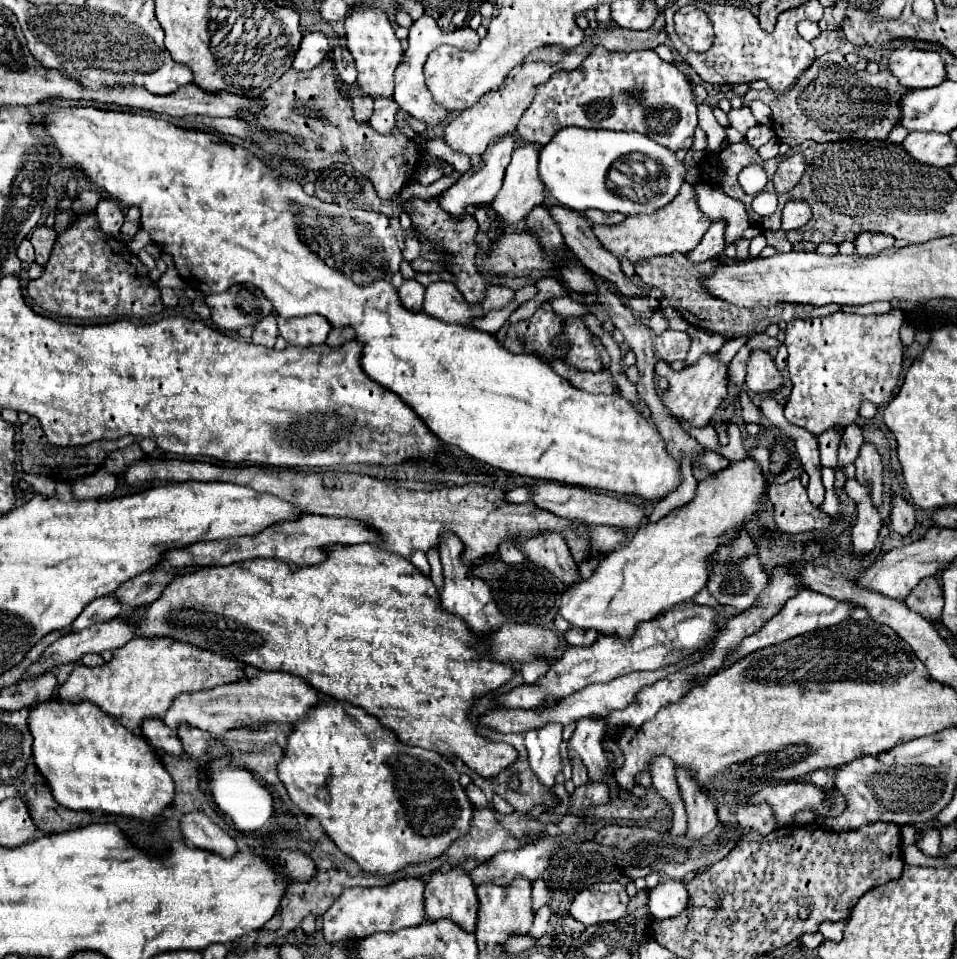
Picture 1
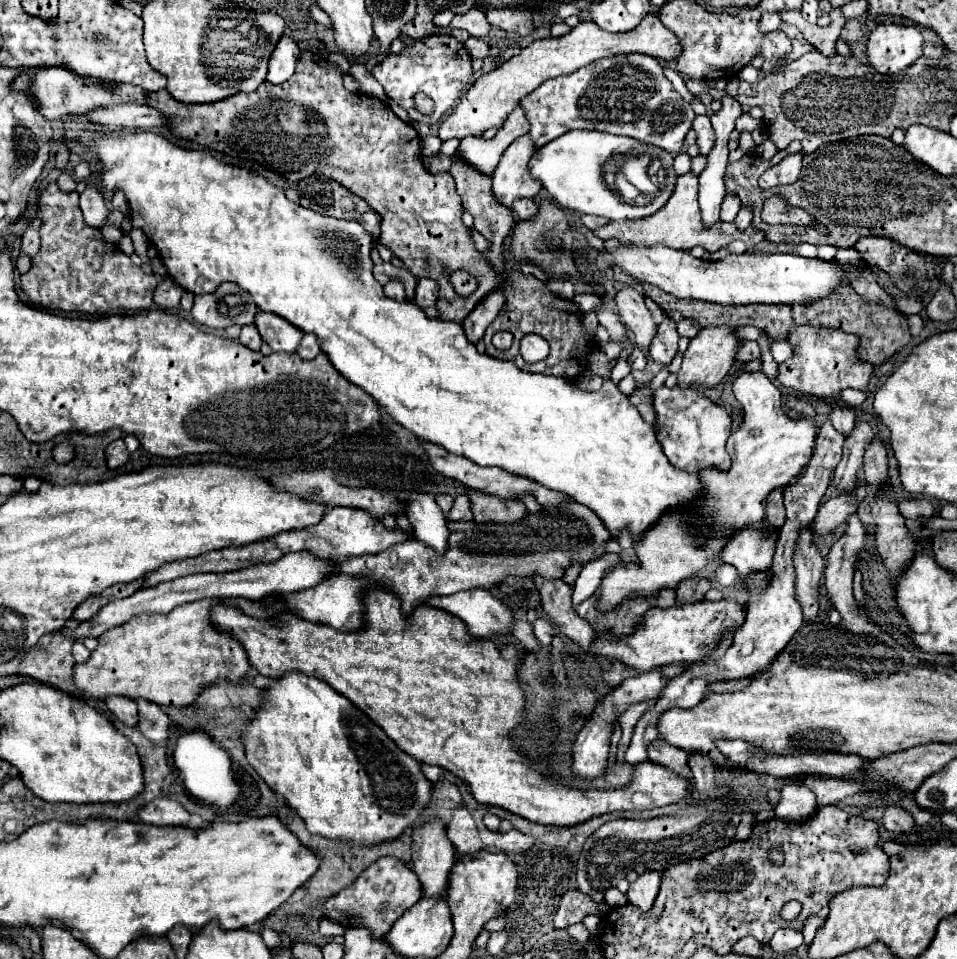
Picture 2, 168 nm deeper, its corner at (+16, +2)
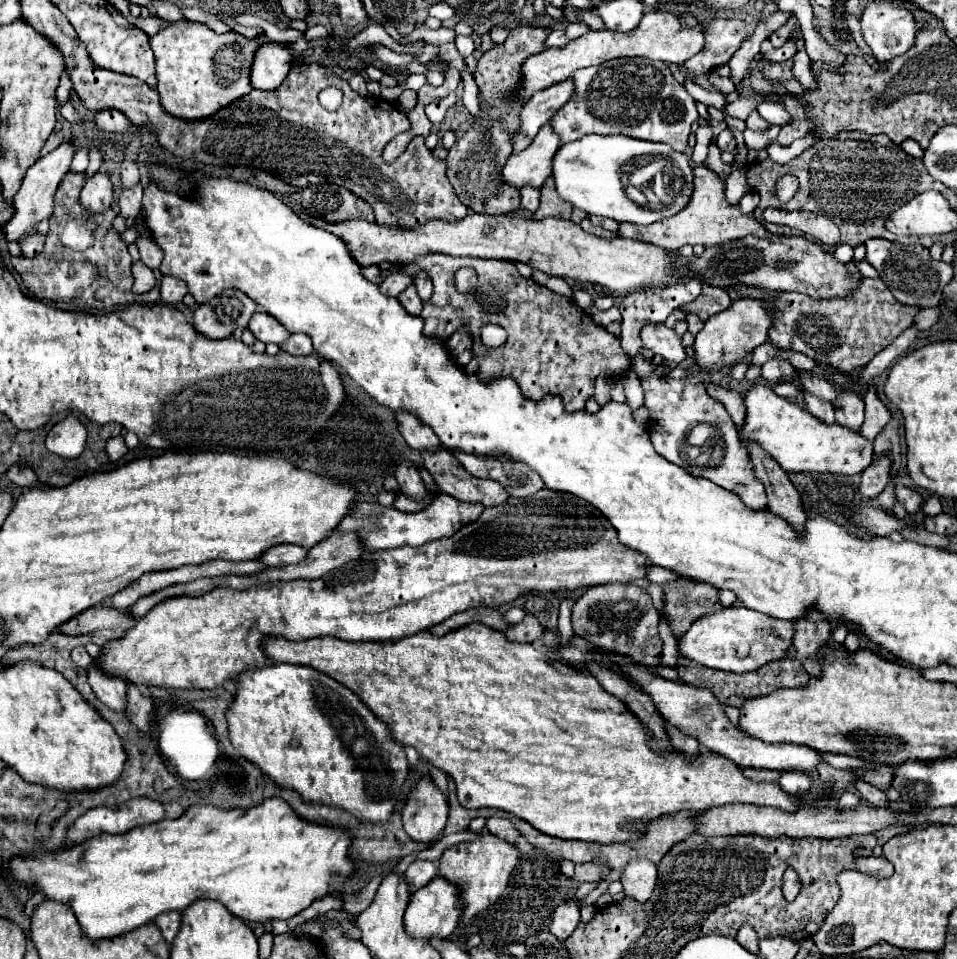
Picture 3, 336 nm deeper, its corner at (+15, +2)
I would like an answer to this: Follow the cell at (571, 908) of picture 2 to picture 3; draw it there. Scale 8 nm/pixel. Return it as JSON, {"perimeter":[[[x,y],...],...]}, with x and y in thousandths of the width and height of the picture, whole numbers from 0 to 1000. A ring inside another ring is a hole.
{"perimeter":[[[592,938],[586,945],[582,945],[574,970],[584,980],[590,980],[592,976],[597,976],[597,972],[603,968],[603,964],[605,964],[605,941]]]}

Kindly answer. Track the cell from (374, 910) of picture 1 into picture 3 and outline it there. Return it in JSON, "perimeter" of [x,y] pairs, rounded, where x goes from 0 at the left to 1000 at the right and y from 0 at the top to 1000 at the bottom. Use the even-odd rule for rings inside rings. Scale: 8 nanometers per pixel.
{"perimeter":[[[432,897],[421,913],[425,918],[427,930],[432,932],[432,930],[442,926],[446,920],[450,920],[457,913],[457,903],[452,899],[448,899],[448,897]]]}

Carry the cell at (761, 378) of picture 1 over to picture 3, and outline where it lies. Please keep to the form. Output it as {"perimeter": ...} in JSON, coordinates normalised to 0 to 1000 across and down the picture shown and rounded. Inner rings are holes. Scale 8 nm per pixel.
{"perimeter":[[[789,400],[778,411],[778,442],[774,446],[774,463],[793,463],[822,494],[827,492],[858,492],[873,496],[900,494],[912,482],[912,463],[898,455],[898,450],[879,446],[877,442],[862,444],[843,428],[824,421],[812,413],[808,405]]]}

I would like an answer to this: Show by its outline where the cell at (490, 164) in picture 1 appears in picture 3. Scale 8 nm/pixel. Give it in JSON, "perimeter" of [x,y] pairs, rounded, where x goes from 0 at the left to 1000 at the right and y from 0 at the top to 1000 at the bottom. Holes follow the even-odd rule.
{"perimeter":[[[597,81],[588,88],[580,88],[576,92],[569,92],[565,96],[559,96],[544,115],[544,131],[542,136],[551,140],[551,144],[559,144],[559,140],[572,129],[572,125],[595,104],[595,98],[599,98],[599,86]]]}

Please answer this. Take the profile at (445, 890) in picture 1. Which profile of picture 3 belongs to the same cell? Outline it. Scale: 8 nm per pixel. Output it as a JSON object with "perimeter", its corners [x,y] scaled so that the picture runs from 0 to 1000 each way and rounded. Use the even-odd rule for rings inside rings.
{"perimeter":[[[446,811],[440,813],[427,828],[421,843],[421,863],[423,868],[440,880],[455,878],[467,859],[469,840],[461,824]]]}

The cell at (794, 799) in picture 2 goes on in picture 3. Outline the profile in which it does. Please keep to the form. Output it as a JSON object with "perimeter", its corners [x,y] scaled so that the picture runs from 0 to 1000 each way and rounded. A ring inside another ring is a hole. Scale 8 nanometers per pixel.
{"perimeter":[[[818,805],[814,811],[814,820],[824,830],[839,830],[850,824],[847,811],[841,805]]]}

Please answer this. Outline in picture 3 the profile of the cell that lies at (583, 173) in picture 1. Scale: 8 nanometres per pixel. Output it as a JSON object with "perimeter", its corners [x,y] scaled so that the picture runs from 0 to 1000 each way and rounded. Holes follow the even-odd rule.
{"perimeter":[[[615,140],[615,142],[609,142],[605,146],[588,150],[578,163],[578,186],[580,186],[580,196],[582,196],[584,204],[590,211],[599,213],[601,217],[611,219],[613,223],[641,227],[645,231],[661,231],[661,234],[682,234],[687,229],[693,229],[697,225],[707,223],[720,211],[722,196],[724,196],[724,175],[722,175],[718,163],[714,163],[712,158],[705,158],[697,150],[664,146],[657,142]],[[691,158],[695,158],[695,163],[703,163],[703,173],[707,173],[710,177],[716,177],[714,200],[705,206],[705,211],[701,215],[691,217],[687,221],[680,221],[678,217],[670,217],[670,215],[661,213],[653,204],[653,198],[651,198],[649,188],[647,188],[647,179],[649,179],[653,169],[657,169],[670,161],[691,161]]]}

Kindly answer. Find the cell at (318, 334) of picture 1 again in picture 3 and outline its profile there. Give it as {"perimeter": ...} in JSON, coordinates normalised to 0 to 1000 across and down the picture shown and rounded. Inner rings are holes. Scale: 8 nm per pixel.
{"perimeter":[[[273,323],[264,327],[264,332],[262,332],[262,336],[260,336],[260,344],[262,344],[271,355],[275,355],[277,359],[285,357],[285,359],[289,359],[289,361],[294,361],[294,359],[304,350],[304,346],[300,346],[296,338],[292,338],[285,330],[281,330],[279,325],[273,325]]]}

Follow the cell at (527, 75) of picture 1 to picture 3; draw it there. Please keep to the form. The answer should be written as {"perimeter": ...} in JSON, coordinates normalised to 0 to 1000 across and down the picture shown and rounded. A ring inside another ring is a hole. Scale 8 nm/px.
{"perimeter":[[[682,10],[682,13],[676,13],[672,17],[670,25],[657,35],[645,35],[645,33],[636,33],[636,31],[615,31],[613,35],[609,35],[603,42],[597,42],[588,50],[569,50],[567,54],[553,58],[544,69],[542,92],[534,100],[528,100],[526,104],[530,108],[549,108],[549,104],[553,104],[553,100],[557,100],[557,96],[569,94],[578,88],[592,83],[601,73],[630,67],[641,60],[672,58],[672,60],[680,60],[680,63],[693,63],[697,67],[714,67],[716,63],[720,63],[735,50],[735,42],[737,40],[735,40],[735,33],[730,27],[716,29],[716,27],[712,27],[710,17],[691,13],[691,10]]]}

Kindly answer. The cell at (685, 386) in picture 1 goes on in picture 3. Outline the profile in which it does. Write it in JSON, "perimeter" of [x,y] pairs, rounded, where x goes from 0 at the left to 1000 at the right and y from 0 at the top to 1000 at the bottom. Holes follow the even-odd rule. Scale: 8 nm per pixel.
{"perimeter":[[[789,311],[768,313],[766,319],[760,321],[758,325],[743,330],[741,336],[737,336],[735,344],[726,350],[724,365],[726,365],[728,384],[745,390],[745,388],[751,388],[753,384],[770,380],[801,355],[804,340],[806,340],[806,327],[799,323],[795,313],[789,313]]]}

